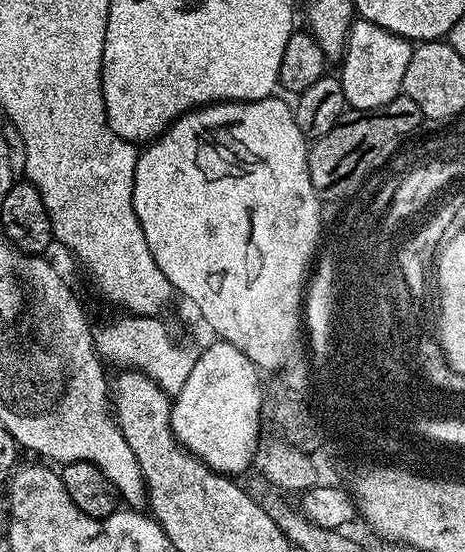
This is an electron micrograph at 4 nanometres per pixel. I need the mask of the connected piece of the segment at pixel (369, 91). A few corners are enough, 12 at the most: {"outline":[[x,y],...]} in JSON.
{"outline":[[371,21],[350,26],[340,58],[351,110],[402,93],[414,45]]}

